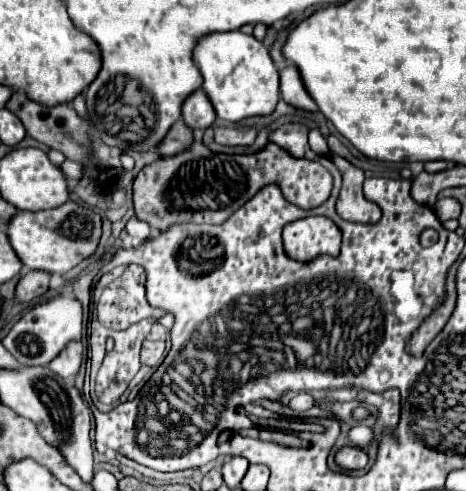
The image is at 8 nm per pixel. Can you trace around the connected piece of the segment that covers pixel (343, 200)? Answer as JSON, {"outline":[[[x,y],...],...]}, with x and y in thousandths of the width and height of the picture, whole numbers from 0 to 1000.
{"outline":[[[710,316],[715,332],[736,356],[736,381],[723,405],[723,434],[740,450],[762,454],[809,454],[818,446],[818,426],[809,413],[792,409],[779,397],[779,369],[783,352],[766,340],[758,340],[749,328],[740,328],[727,316]]]}

